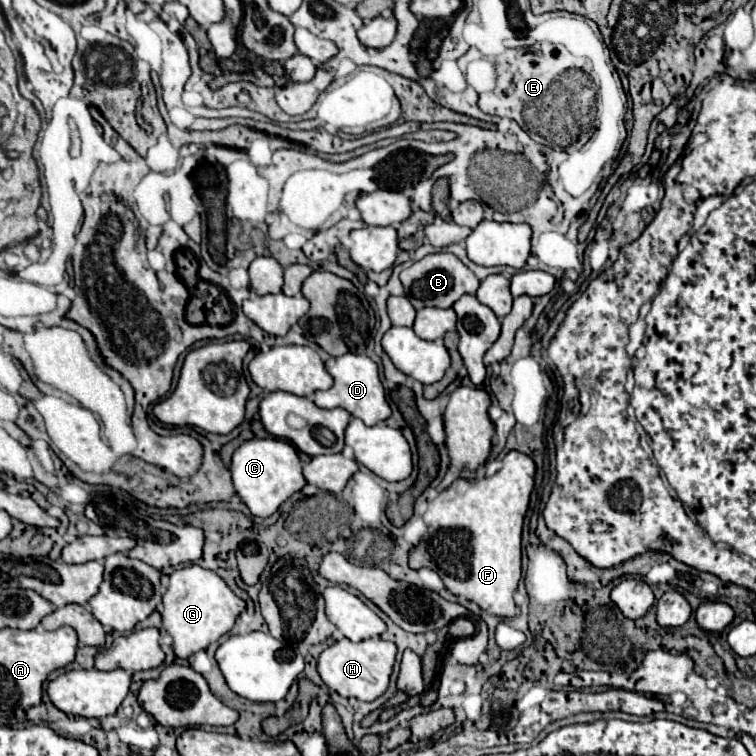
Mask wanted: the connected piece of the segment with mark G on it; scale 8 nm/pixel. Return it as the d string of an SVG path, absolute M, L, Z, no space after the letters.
M188 565L184 569L174 571L164 593L162 623L174 639L172 647L176 657L188 659L190 655L204 651L210 643L218 641L234 627L234 621L244 609L246 603L240 597L236 597L232 589L214 571L202 569L200 565Z

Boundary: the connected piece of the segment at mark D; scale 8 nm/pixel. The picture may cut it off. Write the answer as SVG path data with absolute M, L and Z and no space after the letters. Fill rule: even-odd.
M346 353L342 357L330 359L326 363L326 371L332 375L334 385L328 391L316 391L314 393L312 401L316 403L316 407L320 407L320 409L342 407L350 415L362 419L366 425L378 425L392 415L392 409L386 401L386 393L384 393L384 387L382 387L382 381L380 381L378 365L370 357Z

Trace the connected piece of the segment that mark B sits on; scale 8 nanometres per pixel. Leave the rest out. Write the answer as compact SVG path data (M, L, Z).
M432 253L432 255L426 255L424 259L416 261L408 269L404 269L400 273L400 281L404 285L404 291L410 297L422 301L428 307L440 307L440 309L452 307L454 301L458 301L466 293L476 293L476 289L480 285L478 277L452 253Z

